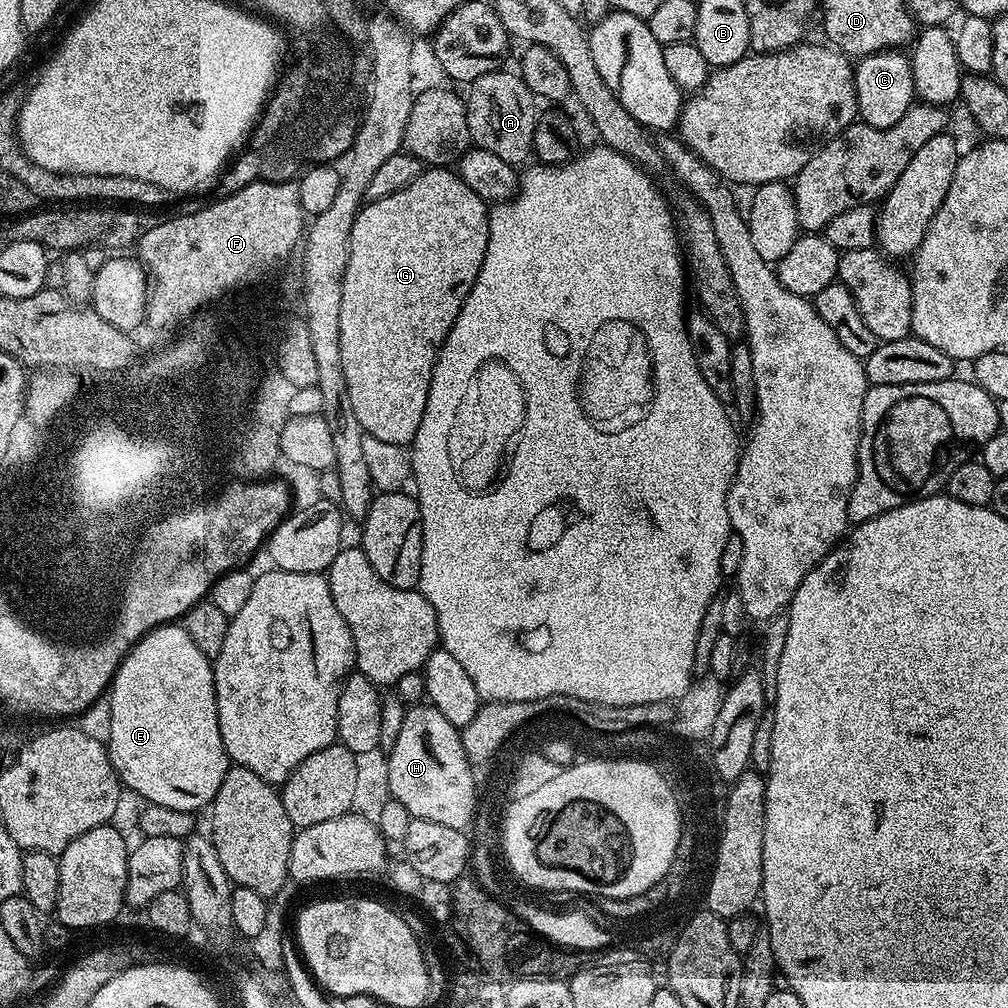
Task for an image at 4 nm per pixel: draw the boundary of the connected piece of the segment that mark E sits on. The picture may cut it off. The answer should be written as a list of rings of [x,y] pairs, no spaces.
[[[169,622],[159,628],[152,629],[147,636],[143,636],[138,643],[131,648],[131,651],[120,663],[120,669],[116,671],[110,685],[110,695],[107,697],[110,706],[110,734],[106,737],[106,747],[108,757],[114,766],[116,775],[120,778],[120,783],[125,789],[137,792],[141,796],[141,801],[158,806],[166,806],[170,810],[182,810],[183,812],[199,813],[199,808],[207,809],[212,800],[218,794],[222,782],[226,778],[230,761],[228,752],[222,742],[222,734],[218,726],[218,714],[216,713],[216,691],[212,681],[212,664],[210,660],[202,654],[201,650],[190,640],[190,635],[179,623]]]

